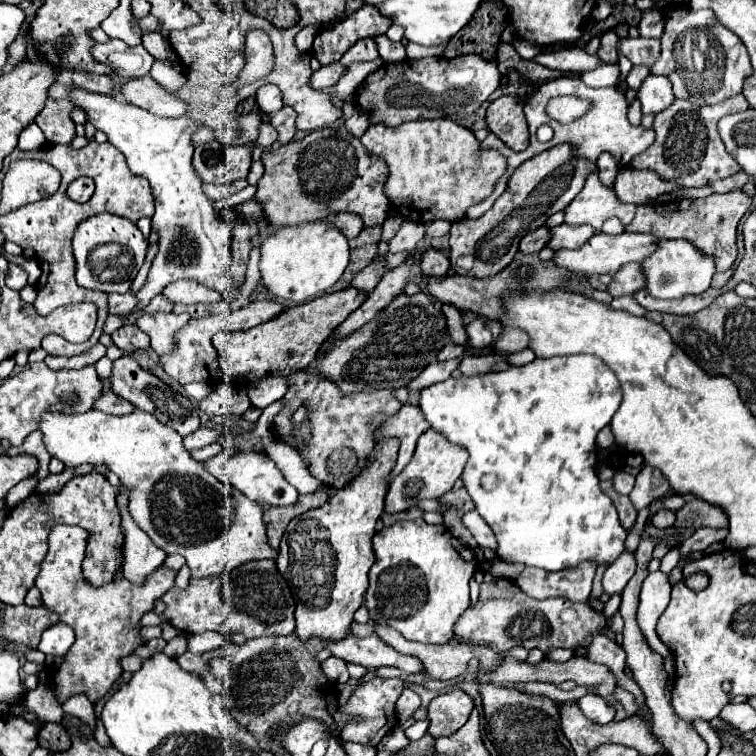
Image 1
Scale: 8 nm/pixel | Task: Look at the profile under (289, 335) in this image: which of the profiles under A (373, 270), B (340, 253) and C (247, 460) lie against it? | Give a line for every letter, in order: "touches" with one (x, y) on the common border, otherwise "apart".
A: touches (358, 289)
B: touches (314, 298)
C: apart

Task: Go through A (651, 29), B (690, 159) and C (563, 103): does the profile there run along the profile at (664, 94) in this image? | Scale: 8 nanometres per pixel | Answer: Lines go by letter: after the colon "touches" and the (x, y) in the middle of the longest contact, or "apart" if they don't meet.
A: apart
B: touches (665, 109)
C: apart

